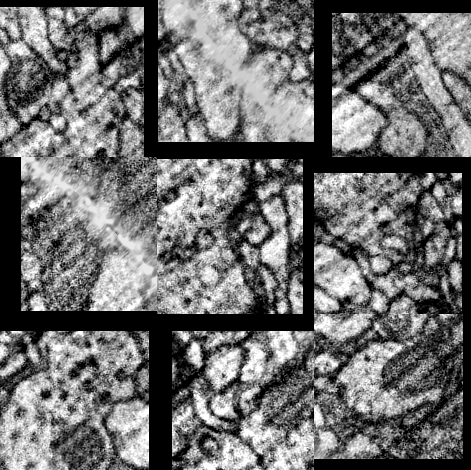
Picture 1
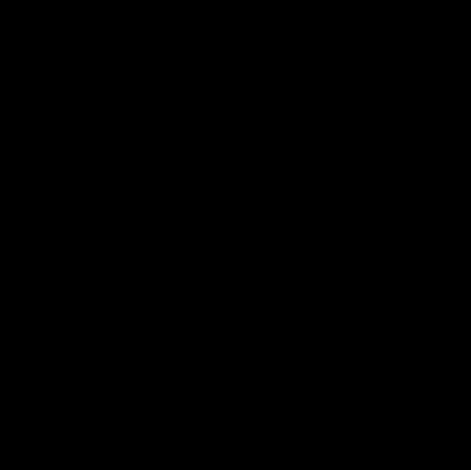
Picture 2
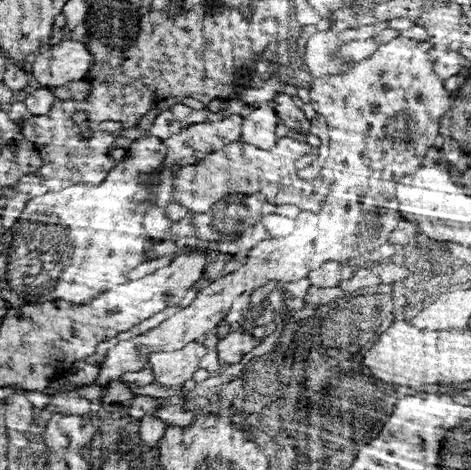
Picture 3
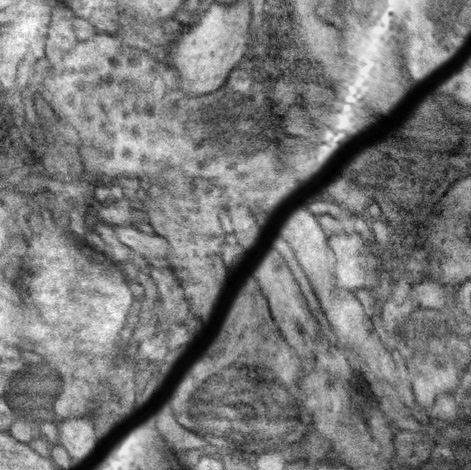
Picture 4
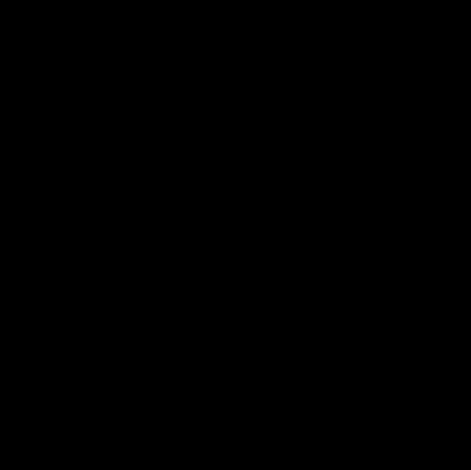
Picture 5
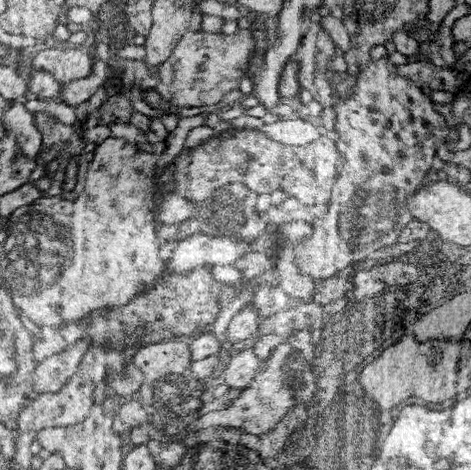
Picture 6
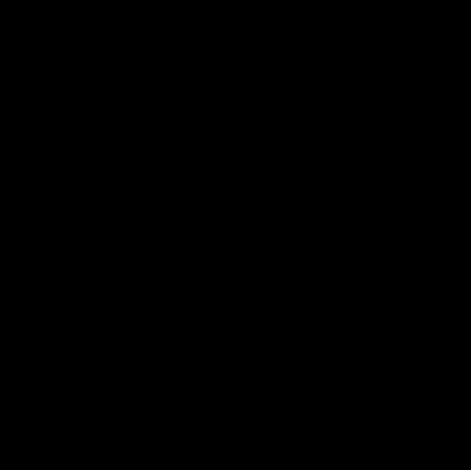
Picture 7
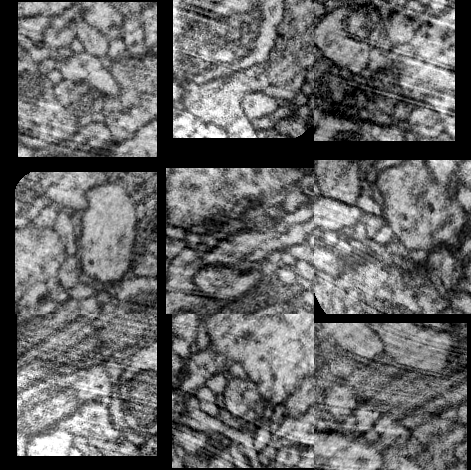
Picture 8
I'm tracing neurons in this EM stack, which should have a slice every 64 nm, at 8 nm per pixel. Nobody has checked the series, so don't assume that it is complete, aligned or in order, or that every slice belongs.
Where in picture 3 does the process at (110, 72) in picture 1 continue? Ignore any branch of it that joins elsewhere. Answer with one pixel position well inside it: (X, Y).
(258, 296)

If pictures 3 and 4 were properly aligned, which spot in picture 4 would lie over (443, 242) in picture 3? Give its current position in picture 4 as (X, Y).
(246, 43)

